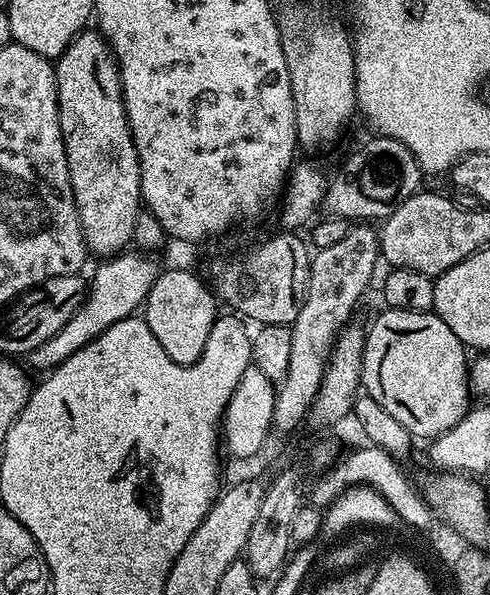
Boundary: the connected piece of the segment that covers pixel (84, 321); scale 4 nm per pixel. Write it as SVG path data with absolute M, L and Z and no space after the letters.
M126 249L119 255L106 258L97 267L97 272L90 278L87 283L87 294L83 305L73 314L71 321L55 333L55 337L48 339L39 349L30 351L27 356L27 363L30 368L48 373L53 368L59 366L67 357L71 357L83 345L87 345L95 337L99 337L111 325L119 321L128 319L138 314L139 308L144 304L151 285L155 285L159 274L156 258L150 257L145 253L138 253L133 249Z

